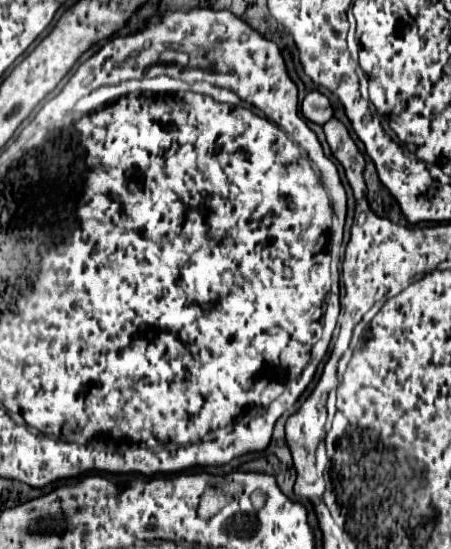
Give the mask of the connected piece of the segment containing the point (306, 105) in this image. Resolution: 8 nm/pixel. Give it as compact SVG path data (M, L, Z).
M311 91L305 99L303 99L303 105L301 105L301 111L303 115L317 123L317 125L325 125L331 117L333 117L333 109L331 109L331 103L329 99L319 93L319 91Z

